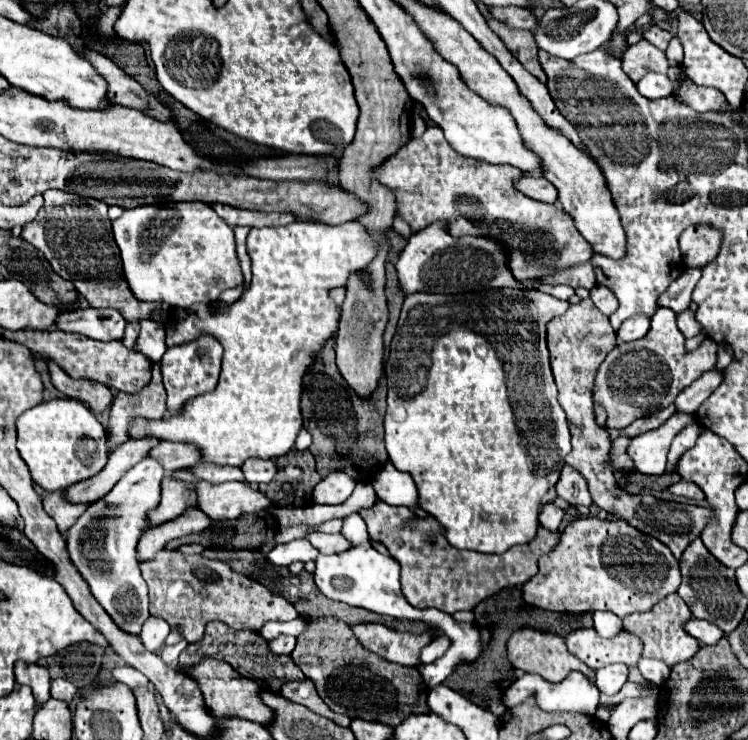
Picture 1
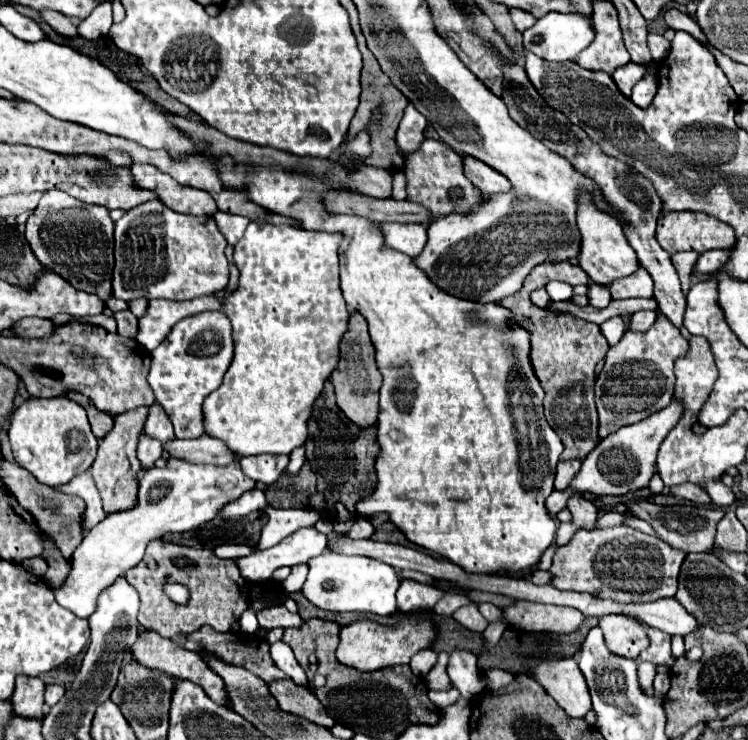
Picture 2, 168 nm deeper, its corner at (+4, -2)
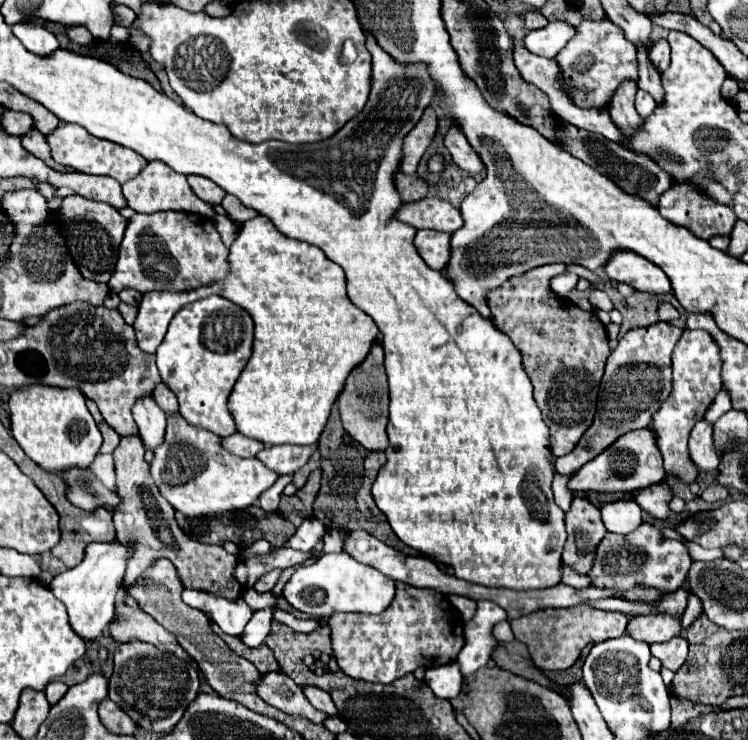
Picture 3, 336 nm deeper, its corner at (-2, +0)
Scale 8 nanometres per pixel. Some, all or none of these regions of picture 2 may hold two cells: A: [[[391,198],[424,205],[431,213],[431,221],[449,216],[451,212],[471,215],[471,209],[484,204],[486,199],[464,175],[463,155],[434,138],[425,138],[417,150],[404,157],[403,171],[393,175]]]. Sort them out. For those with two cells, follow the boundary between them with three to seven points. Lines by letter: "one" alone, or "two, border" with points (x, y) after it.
A: two, border (403, 171), (405, 185), (407, 198)

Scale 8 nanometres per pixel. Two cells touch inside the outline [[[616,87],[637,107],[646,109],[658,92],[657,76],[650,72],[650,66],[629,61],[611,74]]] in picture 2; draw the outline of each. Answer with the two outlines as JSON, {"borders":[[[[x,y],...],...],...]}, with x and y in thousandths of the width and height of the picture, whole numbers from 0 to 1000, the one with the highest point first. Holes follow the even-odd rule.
{"borders":[[[[841,82],[838,86],[833,86],[833,89],[824,92],[824,96],[821,96],[817,103],[828,123],[836,127],[837,131],[841,131],[845,118],[849,116],[857,105],[865,103],[868,97],[868,88]]],[[[868,97],[865,103],[857,105],[857,108],[845,118],[841,132],[845,134],[846,141],[850,141],[852,145],[864,147],[872,141],[872,135],[876,134],[878,124],[878,103]]]]}

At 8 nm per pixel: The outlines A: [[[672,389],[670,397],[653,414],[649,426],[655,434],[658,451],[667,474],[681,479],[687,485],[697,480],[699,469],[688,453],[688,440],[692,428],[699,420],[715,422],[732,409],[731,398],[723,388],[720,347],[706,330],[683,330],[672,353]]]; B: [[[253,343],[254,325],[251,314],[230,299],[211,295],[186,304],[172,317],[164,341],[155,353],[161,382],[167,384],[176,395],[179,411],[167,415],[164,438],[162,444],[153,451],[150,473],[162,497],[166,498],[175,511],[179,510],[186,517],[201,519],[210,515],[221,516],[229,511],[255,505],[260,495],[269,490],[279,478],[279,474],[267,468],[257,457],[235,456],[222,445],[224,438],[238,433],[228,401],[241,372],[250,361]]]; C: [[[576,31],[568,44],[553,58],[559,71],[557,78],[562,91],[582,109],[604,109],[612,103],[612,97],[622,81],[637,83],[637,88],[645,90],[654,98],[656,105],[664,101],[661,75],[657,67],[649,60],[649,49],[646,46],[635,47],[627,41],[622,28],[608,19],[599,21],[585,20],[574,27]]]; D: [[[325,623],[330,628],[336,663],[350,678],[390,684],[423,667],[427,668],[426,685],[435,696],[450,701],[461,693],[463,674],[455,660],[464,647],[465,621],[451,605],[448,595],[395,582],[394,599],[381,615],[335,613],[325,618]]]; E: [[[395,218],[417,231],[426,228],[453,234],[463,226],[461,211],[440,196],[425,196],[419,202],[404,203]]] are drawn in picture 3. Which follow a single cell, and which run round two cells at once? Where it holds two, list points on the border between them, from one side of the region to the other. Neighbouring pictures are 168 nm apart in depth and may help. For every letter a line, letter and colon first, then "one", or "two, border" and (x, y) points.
A: two, border (722, 387), (706, 409), (704, 418)
B: two, border (179, 411), (191, 424), (206, 427), (223, 438)
C: two, border (638, 48), (636, 50), (638, 73), (636, 81)
D: two, border (454, 661), (431, 666), (427, 669)
E: one

